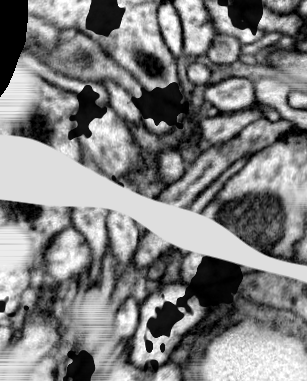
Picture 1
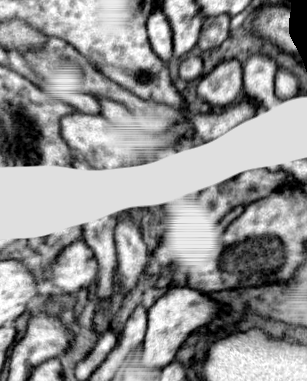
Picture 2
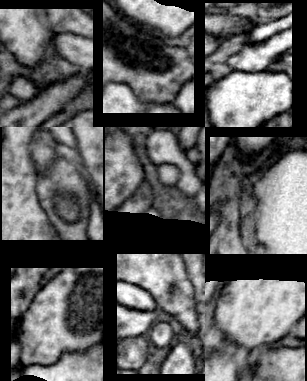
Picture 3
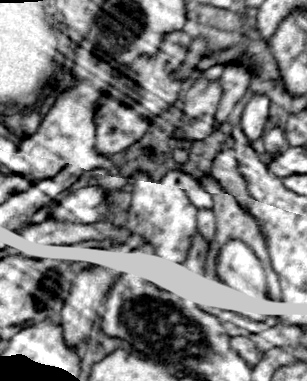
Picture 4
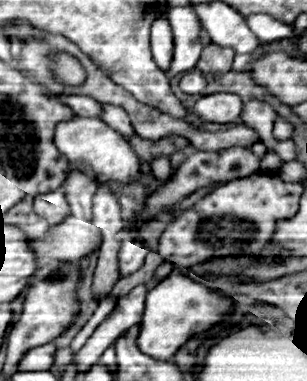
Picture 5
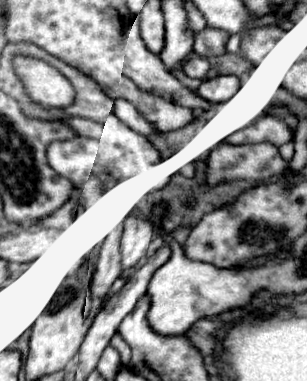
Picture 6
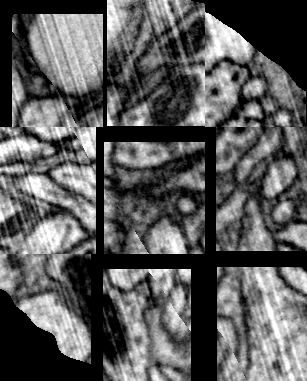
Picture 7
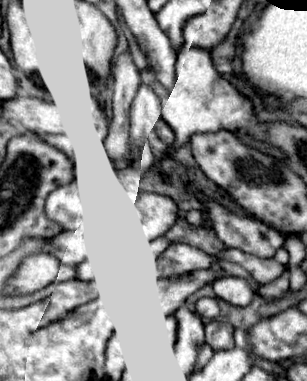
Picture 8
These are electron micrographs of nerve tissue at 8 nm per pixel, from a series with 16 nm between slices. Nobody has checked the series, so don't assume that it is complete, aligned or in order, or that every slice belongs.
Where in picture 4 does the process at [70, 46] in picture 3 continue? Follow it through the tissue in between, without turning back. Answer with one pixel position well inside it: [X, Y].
[85, 205]

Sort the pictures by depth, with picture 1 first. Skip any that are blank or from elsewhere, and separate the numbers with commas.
1, 2, 3, 5, 7, 8, 6, 4

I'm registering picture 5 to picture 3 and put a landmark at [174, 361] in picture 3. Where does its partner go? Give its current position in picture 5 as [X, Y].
[213, 102]

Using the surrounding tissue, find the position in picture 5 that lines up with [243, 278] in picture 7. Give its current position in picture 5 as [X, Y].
[129, 87]

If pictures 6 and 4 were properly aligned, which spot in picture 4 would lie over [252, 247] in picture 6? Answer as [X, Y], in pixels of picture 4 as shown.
[117, 96]

